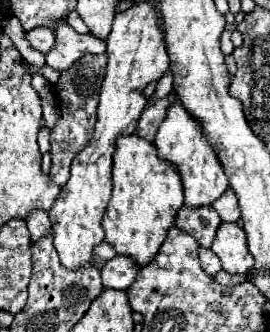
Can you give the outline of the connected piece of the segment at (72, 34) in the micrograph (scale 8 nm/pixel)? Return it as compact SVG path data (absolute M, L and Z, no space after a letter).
M60 22L54 30L56 44L46 54L46 64L58 72L70 68L84 54L102 54L106 42L92 34L78 34L68 22Z

